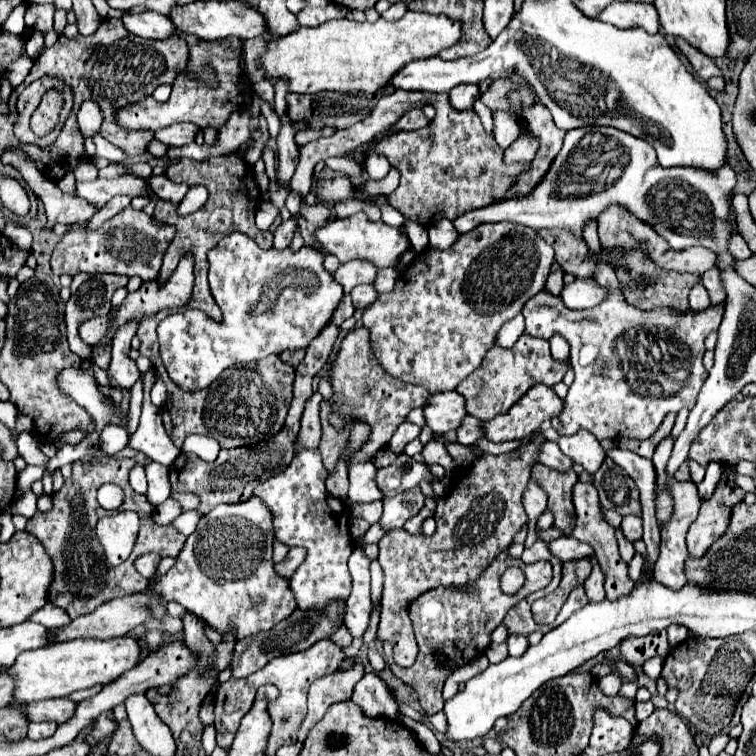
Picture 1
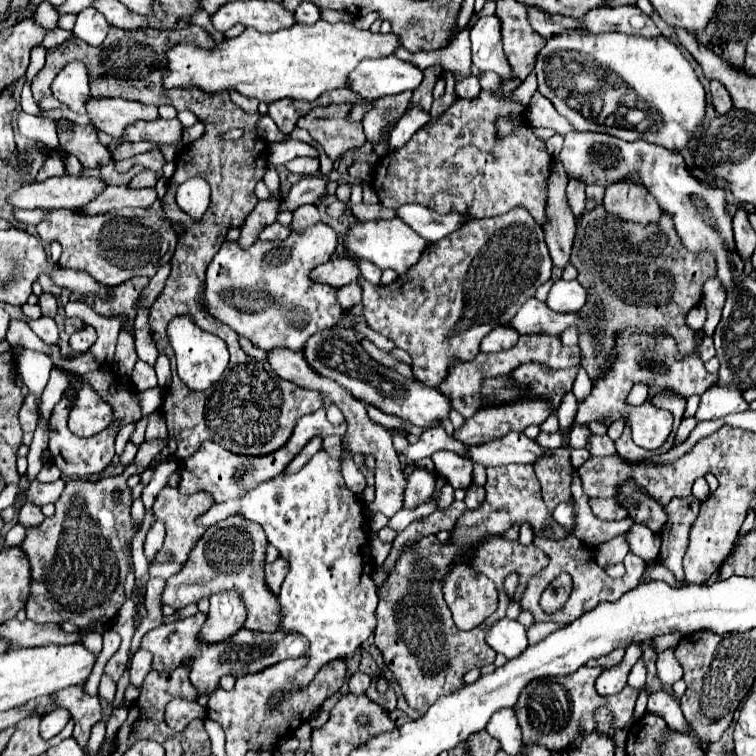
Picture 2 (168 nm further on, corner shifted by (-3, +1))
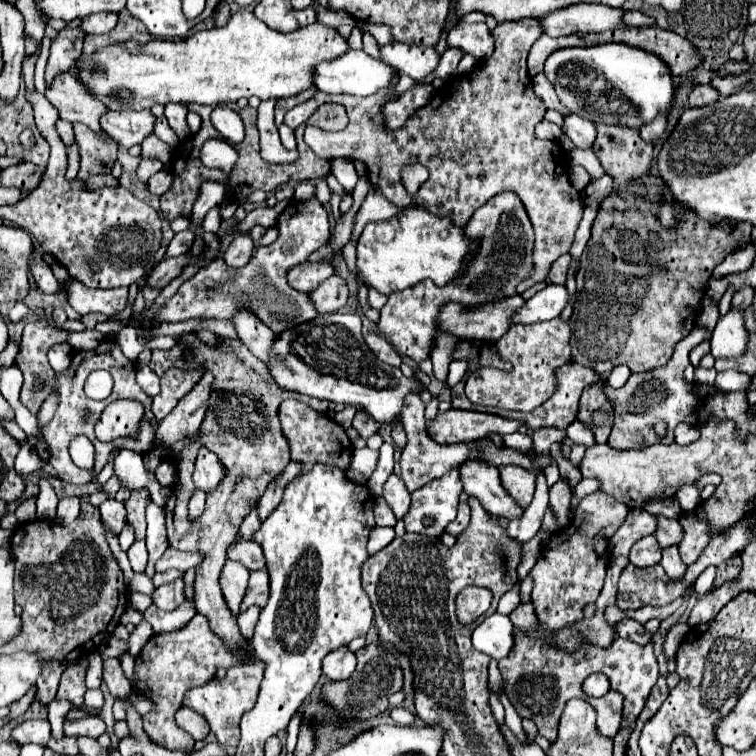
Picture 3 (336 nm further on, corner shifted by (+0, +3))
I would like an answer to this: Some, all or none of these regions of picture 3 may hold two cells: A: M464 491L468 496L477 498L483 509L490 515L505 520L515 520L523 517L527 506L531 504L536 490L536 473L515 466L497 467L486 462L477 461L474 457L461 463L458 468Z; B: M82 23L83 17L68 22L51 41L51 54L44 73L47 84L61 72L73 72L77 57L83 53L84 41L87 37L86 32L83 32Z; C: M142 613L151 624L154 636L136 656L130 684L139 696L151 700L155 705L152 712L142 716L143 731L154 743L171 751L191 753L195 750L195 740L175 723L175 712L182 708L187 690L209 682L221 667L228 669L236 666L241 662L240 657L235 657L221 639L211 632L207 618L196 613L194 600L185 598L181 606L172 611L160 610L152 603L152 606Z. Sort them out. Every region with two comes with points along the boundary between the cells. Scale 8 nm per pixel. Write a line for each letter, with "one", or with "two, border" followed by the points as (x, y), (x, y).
A: two, border (499, 469), (499, 479), (502, 487), (525, 509)
B: one
C: two, border (195, 612), (181, 628), (170, 632), (154, 634)

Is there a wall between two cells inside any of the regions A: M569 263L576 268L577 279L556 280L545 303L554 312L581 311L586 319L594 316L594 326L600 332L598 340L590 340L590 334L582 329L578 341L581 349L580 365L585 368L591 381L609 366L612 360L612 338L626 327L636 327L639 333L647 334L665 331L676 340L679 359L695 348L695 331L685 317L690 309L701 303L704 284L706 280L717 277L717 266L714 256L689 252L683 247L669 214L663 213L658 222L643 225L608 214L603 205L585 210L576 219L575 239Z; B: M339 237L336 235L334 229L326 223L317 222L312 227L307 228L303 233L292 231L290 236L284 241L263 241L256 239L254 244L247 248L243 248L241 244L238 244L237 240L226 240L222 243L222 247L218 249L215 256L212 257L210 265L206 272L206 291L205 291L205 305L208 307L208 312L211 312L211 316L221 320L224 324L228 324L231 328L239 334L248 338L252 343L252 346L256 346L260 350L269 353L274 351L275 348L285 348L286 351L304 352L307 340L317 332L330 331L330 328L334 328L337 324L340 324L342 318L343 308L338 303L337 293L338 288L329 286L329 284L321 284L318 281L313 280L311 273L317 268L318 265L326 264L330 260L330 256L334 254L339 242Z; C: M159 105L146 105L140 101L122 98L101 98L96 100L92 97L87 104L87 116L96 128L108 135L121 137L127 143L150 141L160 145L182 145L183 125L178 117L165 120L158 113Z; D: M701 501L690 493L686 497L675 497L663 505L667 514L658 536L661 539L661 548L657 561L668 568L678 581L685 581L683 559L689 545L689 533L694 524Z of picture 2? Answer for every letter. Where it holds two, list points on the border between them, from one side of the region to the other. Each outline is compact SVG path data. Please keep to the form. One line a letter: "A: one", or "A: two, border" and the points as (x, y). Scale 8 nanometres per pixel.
A: two, border (577, 279), (586, 292), (586, 300), (580, 308), (581, 310)
B: one
C: two, border (160, 117), (131, 123), (123, 131), (122, 137)
D: one

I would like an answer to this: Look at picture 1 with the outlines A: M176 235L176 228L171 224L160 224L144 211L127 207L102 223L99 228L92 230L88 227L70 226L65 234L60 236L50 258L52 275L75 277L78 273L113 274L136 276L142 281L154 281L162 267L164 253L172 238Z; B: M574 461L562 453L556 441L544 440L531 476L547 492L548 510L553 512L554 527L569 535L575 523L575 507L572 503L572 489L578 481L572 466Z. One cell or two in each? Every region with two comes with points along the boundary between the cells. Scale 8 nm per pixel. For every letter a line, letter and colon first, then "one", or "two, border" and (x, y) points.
A: one
B: two, border (536, 463), (538, 462), (563, 471), (572, 468)

